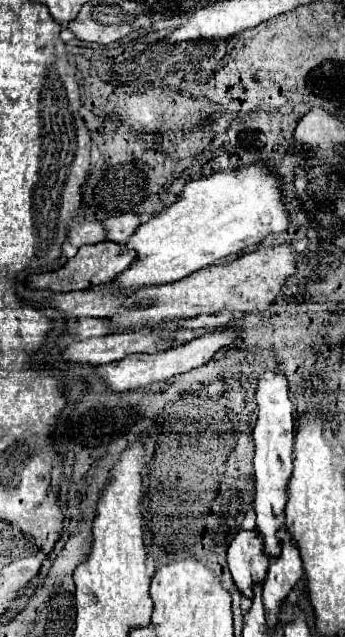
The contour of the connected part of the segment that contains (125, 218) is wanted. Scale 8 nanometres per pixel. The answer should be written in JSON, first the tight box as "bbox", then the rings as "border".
{"bbox":[104,213,142,243],"border":[[[124,213],[124,215],[114,215],[104,221],[108,229],[108,241],[116,243],[126,243],[132,237],[132,231],[142,223],[142,217],[136,213]]]}

